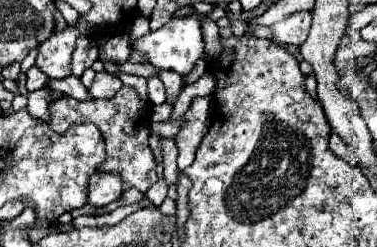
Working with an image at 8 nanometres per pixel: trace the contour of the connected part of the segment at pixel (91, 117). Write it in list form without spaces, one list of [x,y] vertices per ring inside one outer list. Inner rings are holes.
[[[122,87],[112,99],[94,99],[94,101],[78,101],[72,97],[60,97],[50,107],[50,129],[56,133],[66,133],[70,125],[80,123],[94,123],[104,139],[106,139],[106,161],[96,169],[98,173],[114,173],[122,179],[122,191],[138,189],[140,193],[146,193],[156,181],[156,163],[152,157],[152,151],[148,147],[148,115],[150,113],[150,101],[144,101],[138,97],[134,87]]]

